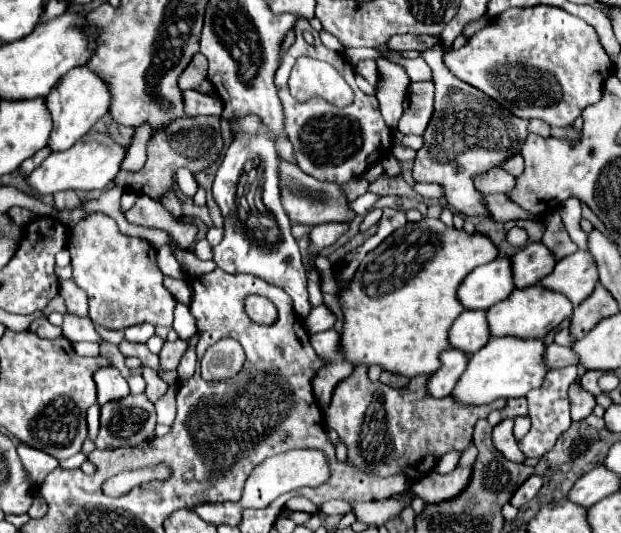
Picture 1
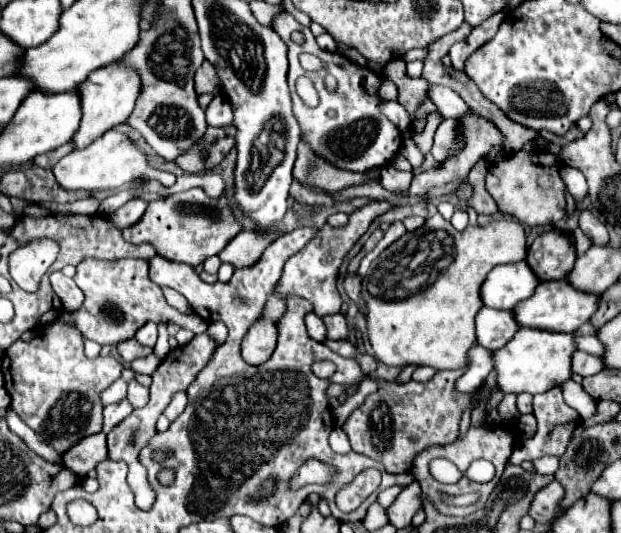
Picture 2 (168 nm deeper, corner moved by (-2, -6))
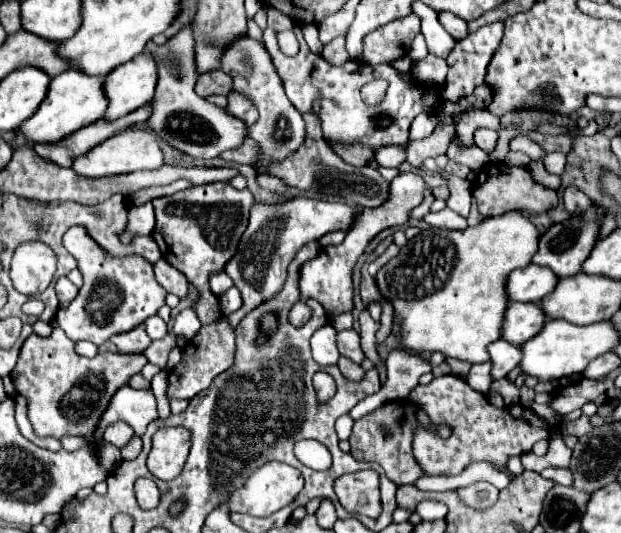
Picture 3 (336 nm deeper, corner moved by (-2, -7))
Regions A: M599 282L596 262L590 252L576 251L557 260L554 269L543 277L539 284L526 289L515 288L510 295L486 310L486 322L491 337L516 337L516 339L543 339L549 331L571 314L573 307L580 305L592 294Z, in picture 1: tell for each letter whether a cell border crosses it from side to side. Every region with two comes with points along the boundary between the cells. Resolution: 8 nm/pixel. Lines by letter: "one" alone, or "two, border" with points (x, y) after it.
A: two, border (538, 284), (561, 292), (573, 306)

